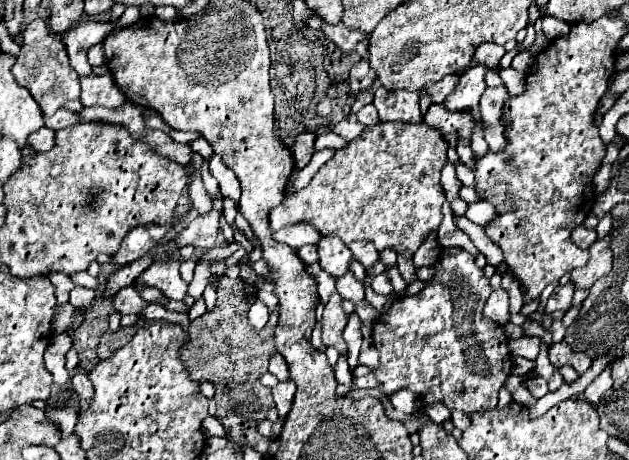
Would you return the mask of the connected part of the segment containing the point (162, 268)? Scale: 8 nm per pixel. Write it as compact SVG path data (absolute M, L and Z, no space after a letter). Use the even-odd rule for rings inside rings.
M158 260L152 266L148 266L134 280L134 288L138 292L148 286L158 288L170 300L182 300L188 290L188 284L180 278L180 262L178 260L168 260L168 262Z

